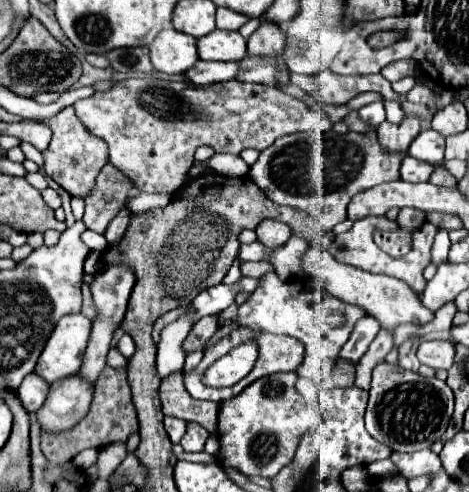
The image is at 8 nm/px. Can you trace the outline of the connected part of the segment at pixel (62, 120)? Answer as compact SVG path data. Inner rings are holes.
M72 107L58 113L46 125L54 133L50 147L42 153L42 157L46 161L46 165L44 165L46 175L52 177L58 185L62 185L72 197L86 197L90 193L94 181L96 181L96 175L108 163L106 161L108 159L108 153L106 153L108 147L98 137L92 137L92 133L88 133L88 129L84 129L84 125L80 125L80 119L76 117Z

